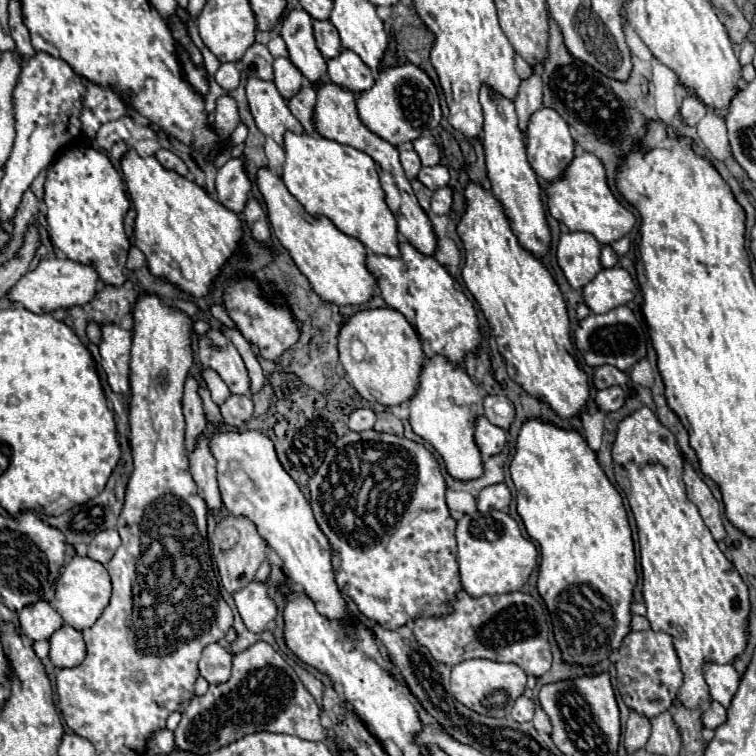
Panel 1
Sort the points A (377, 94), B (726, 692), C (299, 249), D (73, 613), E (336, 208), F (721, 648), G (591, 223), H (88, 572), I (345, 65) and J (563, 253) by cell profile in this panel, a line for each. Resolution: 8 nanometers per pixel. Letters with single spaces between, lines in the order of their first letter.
A
B
C
D H
E
F
G
I
J

